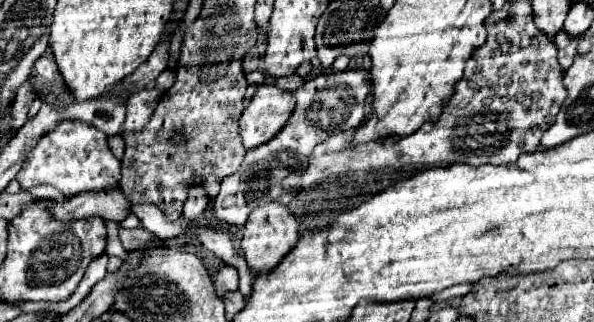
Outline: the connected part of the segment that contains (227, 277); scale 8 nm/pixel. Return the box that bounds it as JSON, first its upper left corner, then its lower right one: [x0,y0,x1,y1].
[214,264,238,300]

